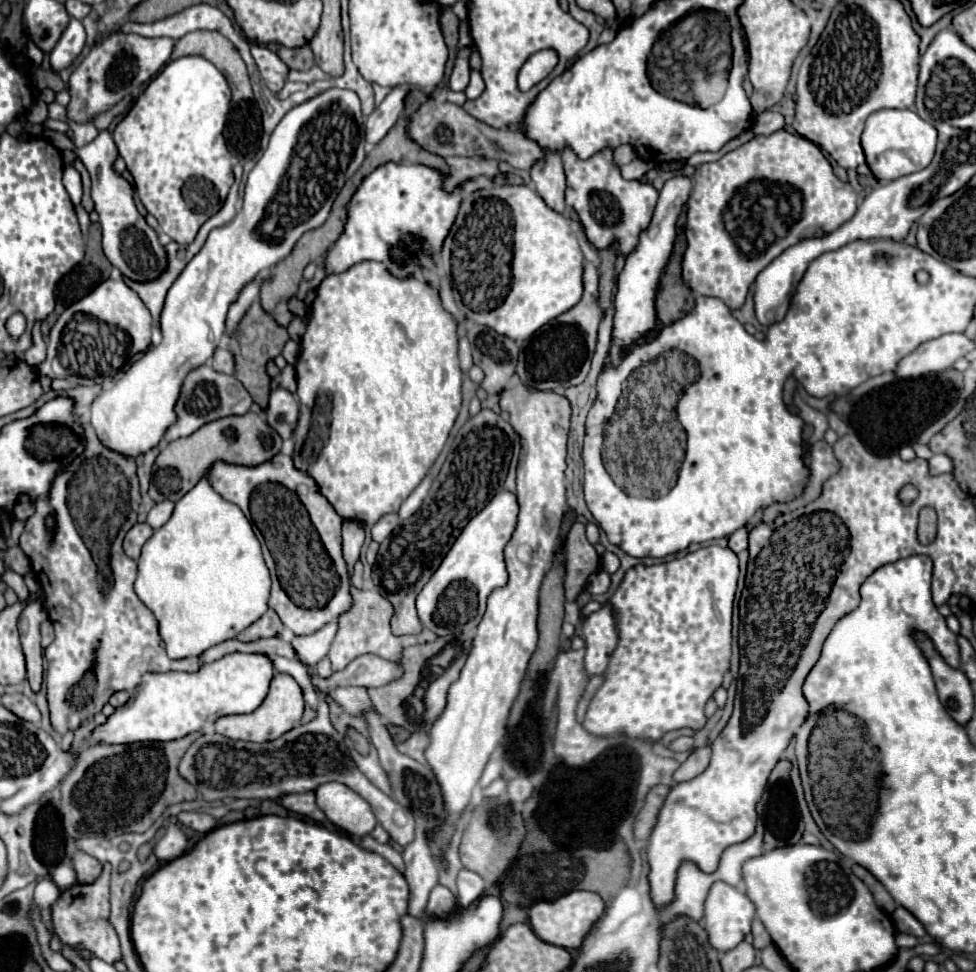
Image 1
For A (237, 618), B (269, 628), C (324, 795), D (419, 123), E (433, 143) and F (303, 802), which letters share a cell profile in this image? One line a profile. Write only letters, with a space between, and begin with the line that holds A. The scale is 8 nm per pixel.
A
B
C
D E
F

